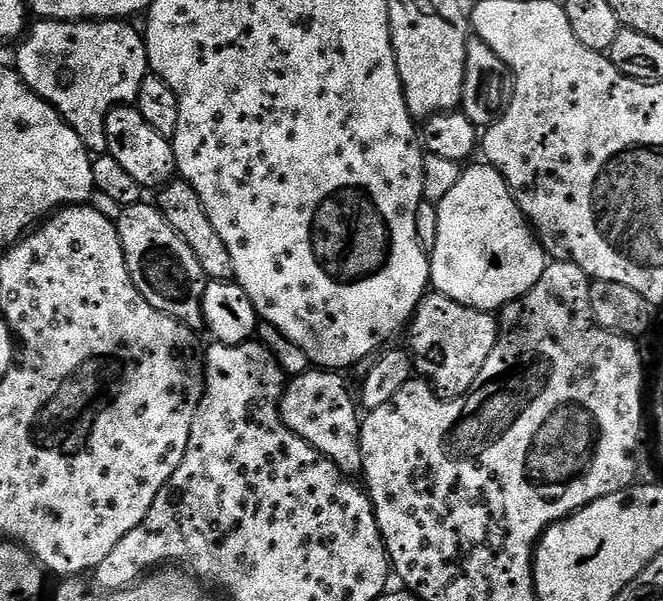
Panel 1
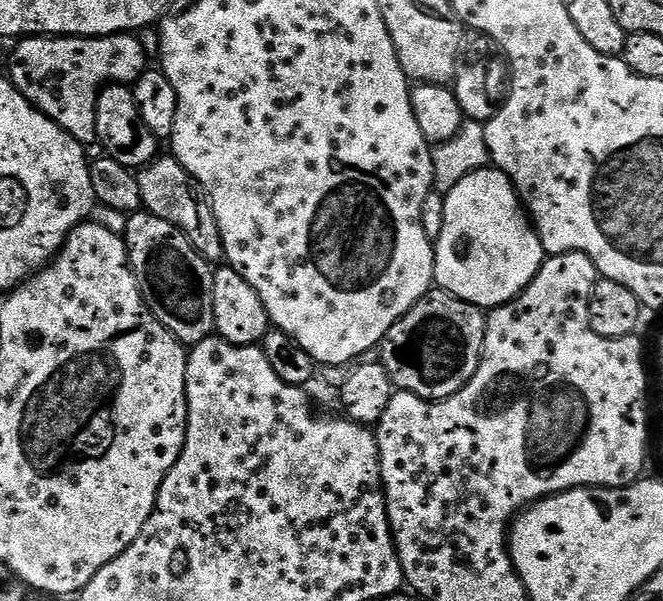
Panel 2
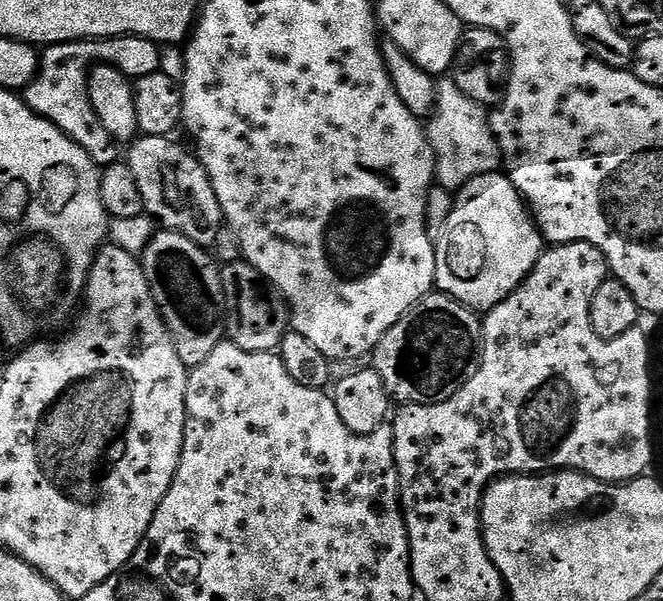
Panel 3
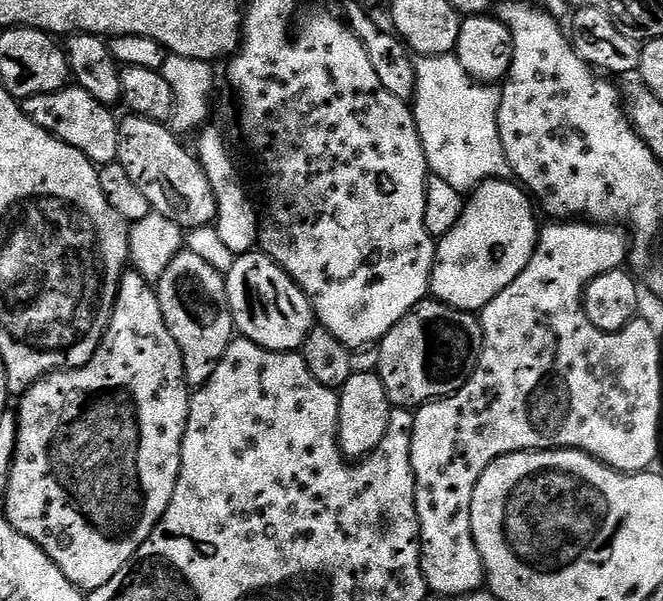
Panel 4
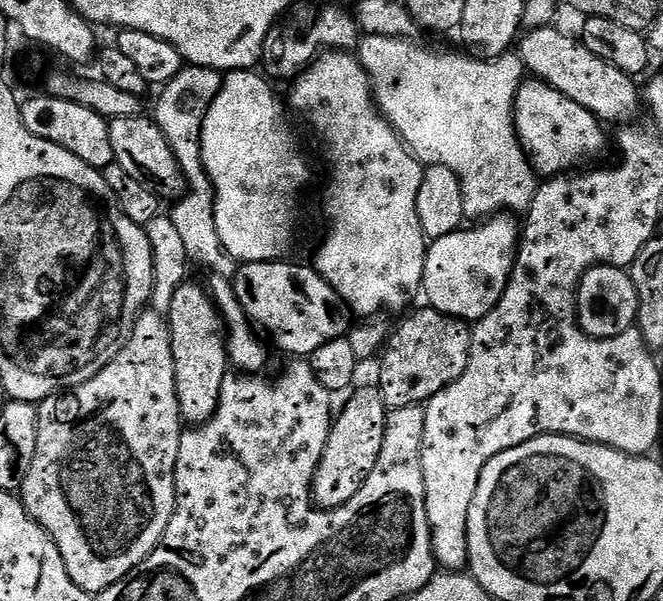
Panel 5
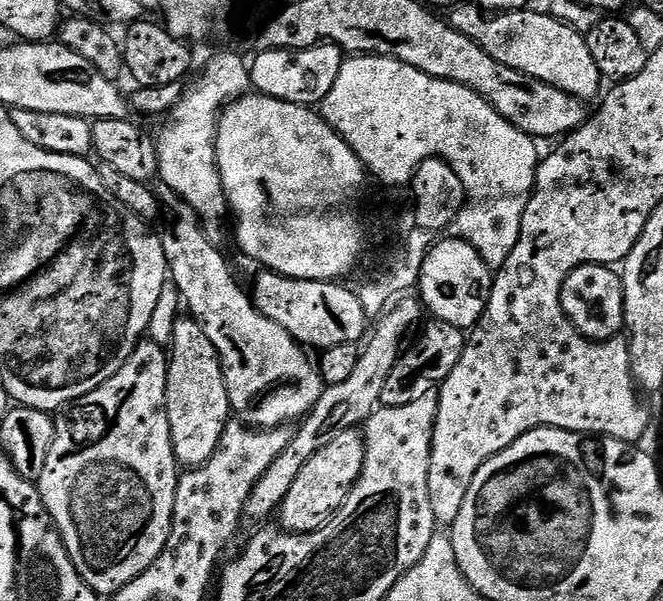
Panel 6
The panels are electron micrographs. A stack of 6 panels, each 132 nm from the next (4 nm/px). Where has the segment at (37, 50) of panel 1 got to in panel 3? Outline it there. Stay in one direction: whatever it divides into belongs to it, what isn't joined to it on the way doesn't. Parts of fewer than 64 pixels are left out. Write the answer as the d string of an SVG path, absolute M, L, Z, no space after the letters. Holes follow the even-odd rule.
M114 36L107 40L78 40L70 44L53 44L43 49L40 58L40 69L28 87L23 89L22 99L29 108L34 109L42 118L46 118L58 130L62 130L98 166L107 166L117 163L117 145L103 130L91 132L88 129L88 119L93 119L94 113L91 103L64 104L64 96L76 100L88 95L88 74L94 62L112 64L118 70L122 70L128 77L145 76L151 72L160 71L161 45L155 44L141 36Z

